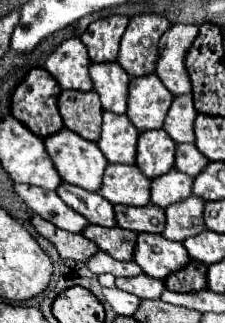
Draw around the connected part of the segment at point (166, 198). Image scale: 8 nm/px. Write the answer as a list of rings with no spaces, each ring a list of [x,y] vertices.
[[[172,168],[164,176],[152,180],[152,202],[160,208],[168,208],[170,204],[192,196],[192,184],[194,178]]]

